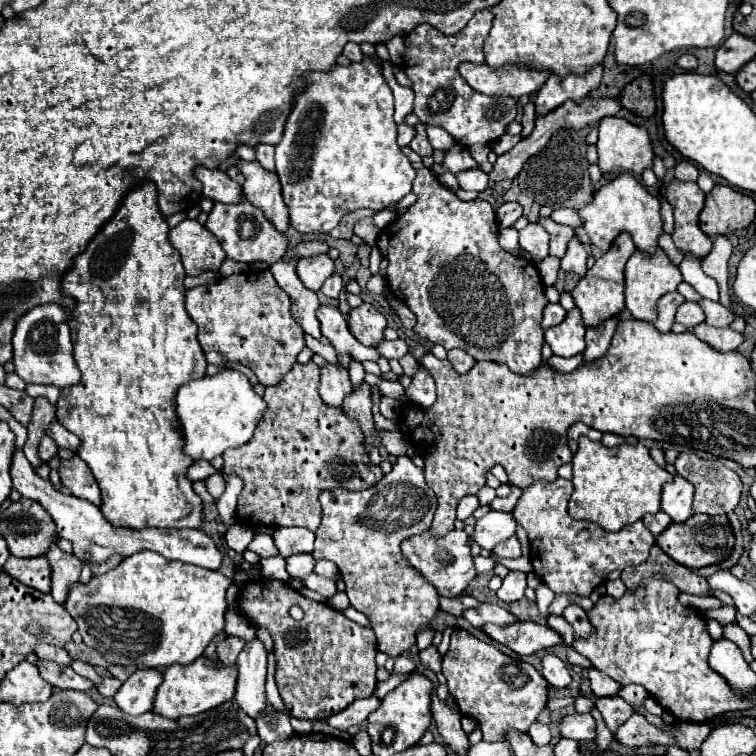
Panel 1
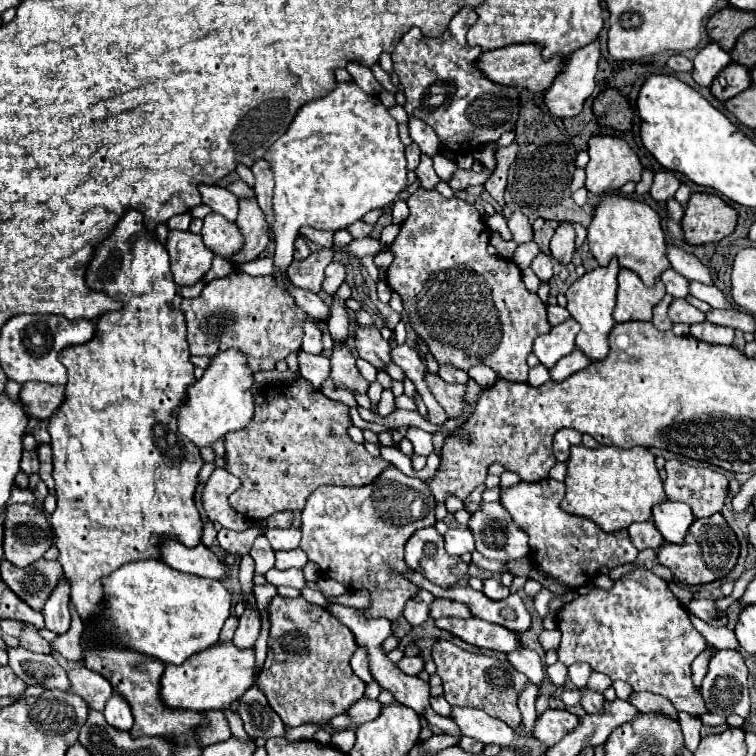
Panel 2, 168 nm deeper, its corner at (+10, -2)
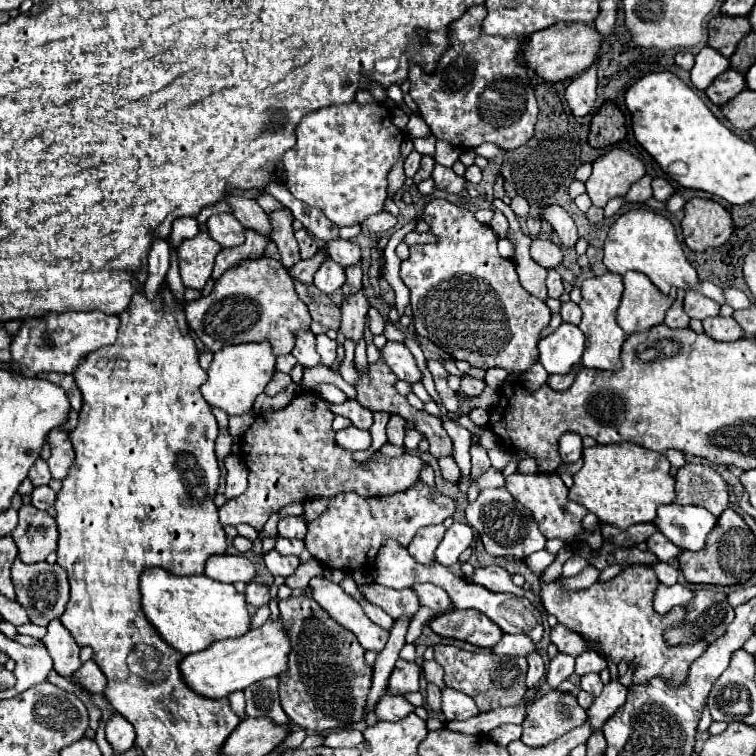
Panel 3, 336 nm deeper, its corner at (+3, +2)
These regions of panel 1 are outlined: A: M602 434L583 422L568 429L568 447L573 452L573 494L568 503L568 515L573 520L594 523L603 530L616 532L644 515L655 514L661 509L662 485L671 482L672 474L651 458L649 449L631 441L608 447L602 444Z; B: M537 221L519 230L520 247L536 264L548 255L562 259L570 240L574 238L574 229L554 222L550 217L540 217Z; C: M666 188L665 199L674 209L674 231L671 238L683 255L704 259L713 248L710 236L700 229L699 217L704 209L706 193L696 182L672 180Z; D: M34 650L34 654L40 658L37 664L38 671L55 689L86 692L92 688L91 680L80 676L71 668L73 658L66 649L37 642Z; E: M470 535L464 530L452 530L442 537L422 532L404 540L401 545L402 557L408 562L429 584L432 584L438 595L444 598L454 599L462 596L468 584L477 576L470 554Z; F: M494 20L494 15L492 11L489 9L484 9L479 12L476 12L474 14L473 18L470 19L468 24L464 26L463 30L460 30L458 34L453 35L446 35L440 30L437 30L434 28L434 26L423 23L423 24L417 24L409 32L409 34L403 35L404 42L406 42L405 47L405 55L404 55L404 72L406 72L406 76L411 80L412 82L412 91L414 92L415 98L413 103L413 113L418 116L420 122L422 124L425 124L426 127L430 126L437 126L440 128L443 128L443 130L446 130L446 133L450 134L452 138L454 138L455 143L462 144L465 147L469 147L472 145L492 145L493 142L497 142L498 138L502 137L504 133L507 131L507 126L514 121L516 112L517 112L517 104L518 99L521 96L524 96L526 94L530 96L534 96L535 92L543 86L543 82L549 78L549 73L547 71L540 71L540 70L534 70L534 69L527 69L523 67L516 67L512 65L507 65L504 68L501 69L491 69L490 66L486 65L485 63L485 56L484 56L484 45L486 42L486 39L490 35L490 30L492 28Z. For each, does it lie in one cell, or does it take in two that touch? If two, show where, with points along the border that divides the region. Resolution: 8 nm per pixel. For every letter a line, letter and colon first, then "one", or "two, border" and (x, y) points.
A: two, border (600, 441), (592, 440), (583, 435), (578, 440), (574, 453)
B: two, border (537, 223), (548, 234), (549, 254)
C: one
D: two, border (40, 660), (45, 658), (59, 665), (69, 666)
E: one
F: two, border (484, 63), (464, 61), (457, 67), (459, 75), (478, 92), (514, 97), (517, 100)

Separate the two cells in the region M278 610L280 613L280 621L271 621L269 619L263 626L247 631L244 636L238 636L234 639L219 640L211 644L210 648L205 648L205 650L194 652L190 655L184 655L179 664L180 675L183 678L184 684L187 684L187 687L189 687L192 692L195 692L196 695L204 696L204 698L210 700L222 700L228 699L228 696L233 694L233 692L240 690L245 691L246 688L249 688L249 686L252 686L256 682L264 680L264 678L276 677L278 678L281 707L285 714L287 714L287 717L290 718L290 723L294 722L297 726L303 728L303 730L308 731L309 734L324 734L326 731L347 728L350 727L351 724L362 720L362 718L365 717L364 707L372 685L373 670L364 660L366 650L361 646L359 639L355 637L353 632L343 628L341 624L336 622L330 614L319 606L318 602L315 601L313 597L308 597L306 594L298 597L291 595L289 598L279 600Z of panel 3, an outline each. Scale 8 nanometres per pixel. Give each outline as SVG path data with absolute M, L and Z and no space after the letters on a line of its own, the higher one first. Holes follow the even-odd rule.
M306 594L279 600L278 610L290 651L286 671L276 678L281 707L290 723L294 722L309 734L324 734L362 720L373 670L364 660L366 650L359 639Z
M269 619L263 626L247 631L244 636L219 640L210 648L184 655L179 670L184 684L196 695L210 700L228 699L233 692L245 691L264 678L277 677L286 671L289 651L286 628L280 621Z

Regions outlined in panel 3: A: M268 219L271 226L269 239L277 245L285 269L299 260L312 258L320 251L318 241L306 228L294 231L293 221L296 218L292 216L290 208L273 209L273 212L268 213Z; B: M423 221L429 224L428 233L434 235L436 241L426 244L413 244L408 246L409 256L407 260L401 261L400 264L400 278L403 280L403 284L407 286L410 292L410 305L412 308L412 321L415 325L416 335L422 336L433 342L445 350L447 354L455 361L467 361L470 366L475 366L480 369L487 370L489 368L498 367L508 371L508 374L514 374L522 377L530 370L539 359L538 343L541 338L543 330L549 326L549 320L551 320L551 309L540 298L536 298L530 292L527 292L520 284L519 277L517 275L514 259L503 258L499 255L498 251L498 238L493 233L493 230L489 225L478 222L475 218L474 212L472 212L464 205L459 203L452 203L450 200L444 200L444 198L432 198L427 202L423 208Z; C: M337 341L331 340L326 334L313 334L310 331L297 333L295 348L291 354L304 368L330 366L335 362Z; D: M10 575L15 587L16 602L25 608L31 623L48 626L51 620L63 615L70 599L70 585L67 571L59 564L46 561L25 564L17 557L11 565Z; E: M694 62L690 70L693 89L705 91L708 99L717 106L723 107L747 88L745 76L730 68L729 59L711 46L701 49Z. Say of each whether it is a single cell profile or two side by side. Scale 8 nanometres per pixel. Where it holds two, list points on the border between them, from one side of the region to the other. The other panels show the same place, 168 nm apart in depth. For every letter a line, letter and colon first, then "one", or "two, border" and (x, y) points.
A: two, border (294, 231), (293, 234), (301, 259)
B: one
C: two, border (316, 335), (314, 337), (315, 348), (321, 363)
D: one
E: two, border (730, 68), (723, 71), (705, 90)

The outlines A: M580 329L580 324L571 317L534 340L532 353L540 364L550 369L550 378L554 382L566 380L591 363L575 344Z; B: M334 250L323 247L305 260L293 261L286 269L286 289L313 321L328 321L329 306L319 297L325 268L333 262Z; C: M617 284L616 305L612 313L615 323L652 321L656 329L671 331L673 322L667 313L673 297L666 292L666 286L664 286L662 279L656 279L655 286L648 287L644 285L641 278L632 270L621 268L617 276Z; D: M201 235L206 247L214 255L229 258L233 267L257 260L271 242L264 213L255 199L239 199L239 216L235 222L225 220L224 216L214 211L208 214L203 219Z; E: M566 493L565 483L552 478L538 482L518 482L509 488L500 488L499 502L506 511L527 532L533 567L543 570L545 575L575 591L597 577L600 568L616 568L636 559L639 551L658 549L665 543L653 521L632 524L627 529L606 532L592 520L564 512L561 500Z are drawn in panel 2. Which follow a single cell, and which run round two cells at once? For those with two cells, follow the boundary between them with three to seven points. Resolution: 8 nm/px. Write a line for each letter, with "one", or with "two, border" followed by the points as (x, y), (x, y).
A: two, border (576, 349), (568, 355), (564, 355), (549, 368)
B: two, border (286, 278), (299, 287), (310, 289), (318, 294)
C: two, border (667, 293), (653, 308), (652, 320)
D: two, border (235, 222), (242, 240), (238, 251), (230, 259)
E: two, border (627, 528), (630, 541), (638, 551)

